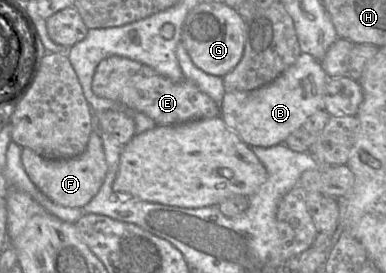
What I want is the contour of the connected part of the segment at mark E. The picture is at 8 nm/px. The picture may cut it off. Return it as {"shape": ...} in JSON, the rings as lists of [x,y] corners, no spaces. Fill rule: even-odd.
{"shape":[[[121,56],[107,57],[98,64],[92,80],[92,90],[98,97],[121,102],[147,115],[156,125],[180,124],[221,114],[214,100],[191,81],[184,79],[174,82],[145,64]]]}

